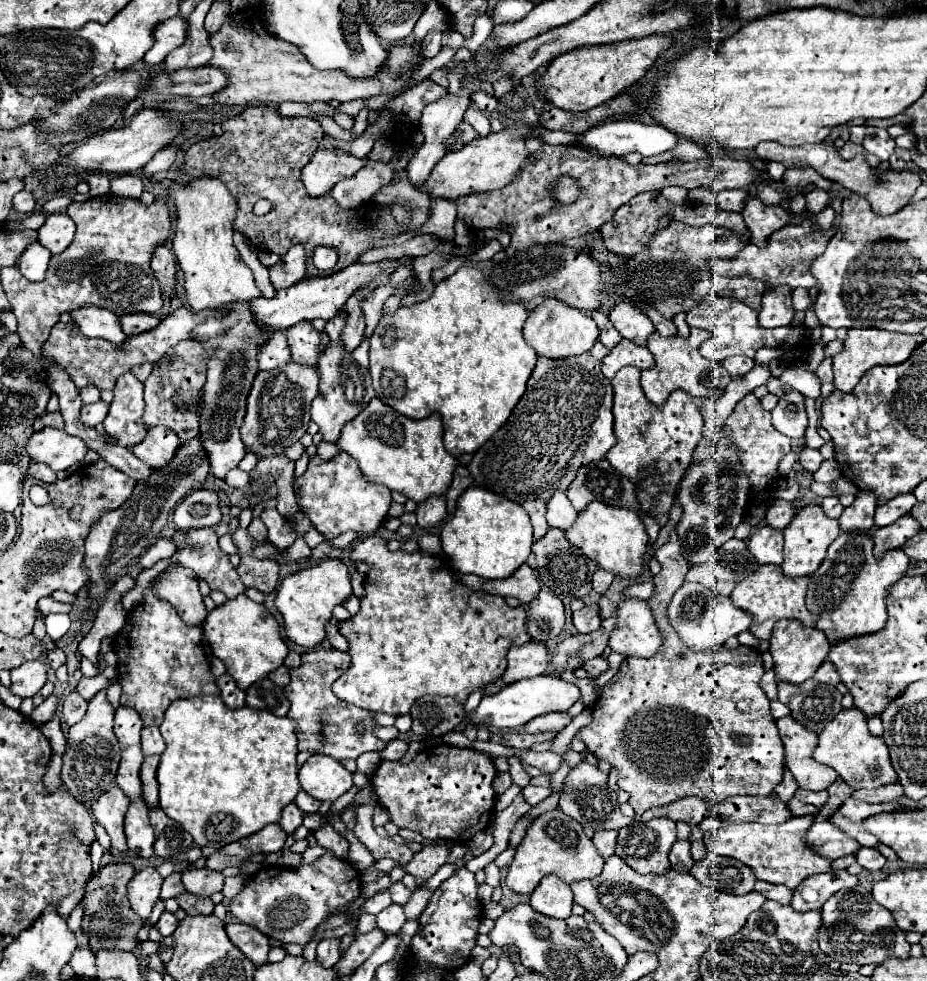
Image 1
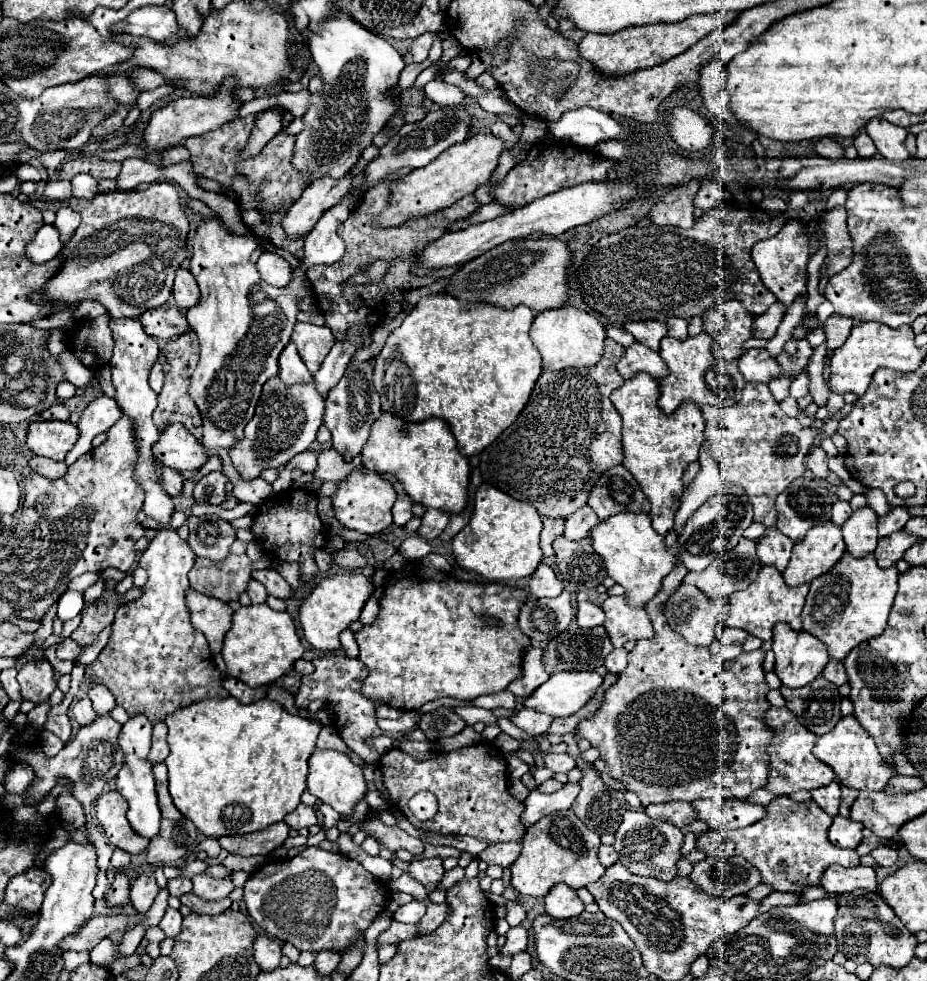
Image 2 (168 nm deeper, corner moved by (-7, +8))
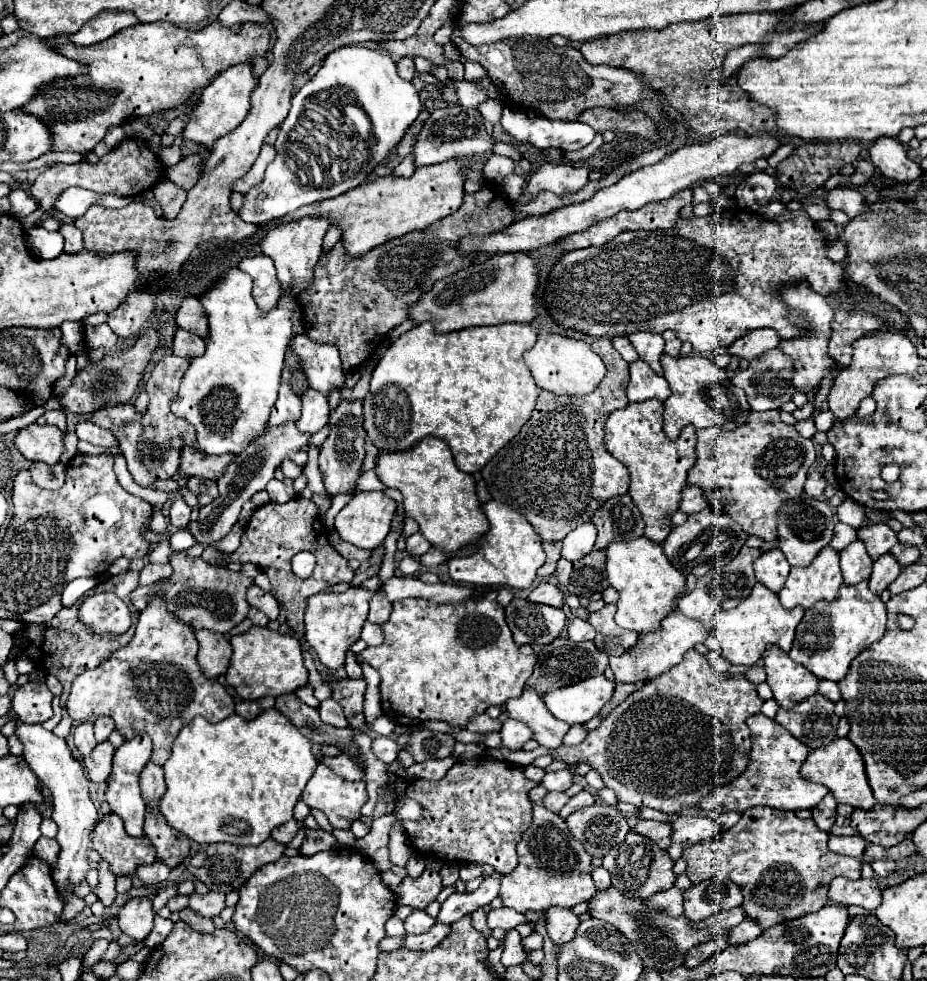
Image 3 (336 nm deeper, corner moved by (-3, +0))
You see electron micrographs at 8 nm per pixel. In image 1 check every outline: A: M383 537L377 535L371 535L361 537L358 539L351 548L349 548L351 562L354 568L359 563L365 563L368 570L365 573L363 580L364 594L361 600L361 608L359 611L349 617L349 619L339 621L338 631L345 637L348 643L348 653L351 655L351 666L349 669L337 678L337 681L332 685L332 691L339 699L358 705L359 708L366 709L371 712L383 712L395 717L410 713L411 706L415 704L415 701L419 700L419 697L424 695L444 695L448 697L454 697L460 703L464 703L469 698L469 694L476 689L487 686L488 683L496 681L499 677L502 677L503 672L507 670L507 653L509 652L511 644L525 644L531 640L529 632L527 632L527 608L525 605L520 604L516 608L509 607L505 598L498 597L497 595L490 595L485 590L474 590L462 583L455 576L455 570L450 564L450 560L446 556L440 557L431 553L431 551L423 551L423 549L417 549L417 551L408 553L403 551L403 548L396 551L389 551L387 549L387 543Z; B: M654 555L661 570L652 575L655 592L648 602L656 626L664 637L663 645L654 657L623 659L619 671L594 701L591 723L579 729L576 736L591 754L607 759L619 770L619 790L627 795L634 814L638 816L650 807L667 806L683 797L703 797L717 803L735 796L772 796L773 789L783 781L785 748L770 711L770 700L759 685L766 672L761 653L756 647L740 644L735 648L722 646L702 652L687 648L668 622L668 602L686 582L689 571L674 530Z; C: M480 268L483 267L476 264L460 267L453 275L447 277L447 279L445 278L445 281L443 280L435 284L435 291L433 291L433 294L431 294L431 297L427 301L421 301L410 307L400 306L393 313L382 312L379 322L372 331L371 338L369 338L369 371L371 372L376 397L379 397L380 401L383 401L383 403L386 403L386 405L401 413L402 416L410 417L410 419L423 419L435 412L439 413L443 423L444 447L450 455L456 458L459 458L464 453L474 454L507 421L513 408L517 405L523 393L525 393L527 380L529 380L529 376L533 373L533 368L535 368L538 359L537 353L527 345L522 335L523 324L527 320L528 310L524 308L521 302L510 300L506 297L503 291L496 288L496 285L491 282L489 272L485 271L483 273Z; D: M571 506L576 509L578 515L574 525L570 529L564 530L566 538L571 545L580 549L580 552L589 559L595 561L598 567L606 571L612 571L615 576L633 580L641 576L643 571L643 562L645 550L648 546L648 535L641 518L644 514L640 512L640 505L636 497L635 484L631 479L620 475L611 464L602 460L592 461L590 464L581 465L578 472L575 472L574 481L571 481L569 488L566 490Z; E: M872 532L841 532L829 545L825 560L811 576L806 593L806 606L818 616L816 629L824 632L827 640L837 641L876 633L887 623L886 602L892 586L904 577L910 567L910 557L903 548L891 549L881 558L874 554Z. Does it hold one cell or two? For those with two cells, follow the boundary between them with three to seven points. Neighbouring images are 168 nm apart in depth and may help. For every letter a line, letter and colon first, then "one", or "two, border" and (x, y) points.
A: one
B: one
C: one
D: two, border (577, 511), (592, 500), (600, 500), (607, 504), (630, 508), (640, 518)
E: one

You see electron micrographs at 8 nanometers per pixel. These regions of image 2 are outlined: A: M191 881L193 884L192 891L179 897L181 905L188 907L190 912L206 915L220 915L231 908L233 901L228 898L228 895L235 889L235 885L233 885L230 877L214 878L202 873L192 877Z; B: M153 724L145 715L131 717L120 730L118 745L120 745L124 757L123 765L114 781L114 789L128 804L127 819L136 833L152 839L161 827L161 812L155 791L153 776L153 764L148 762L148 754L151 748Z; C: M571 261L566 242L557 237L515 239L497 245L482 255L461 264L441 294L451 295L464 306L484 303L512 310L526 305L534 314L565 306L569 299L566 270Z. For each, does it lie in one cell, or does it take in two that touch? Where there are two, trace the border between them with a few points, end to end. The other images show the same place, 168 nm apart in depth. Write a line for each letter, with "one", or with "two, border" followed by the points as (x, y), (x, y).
A: two, border (190, 892), (206, 900), (227, 898)
B: one
C: one

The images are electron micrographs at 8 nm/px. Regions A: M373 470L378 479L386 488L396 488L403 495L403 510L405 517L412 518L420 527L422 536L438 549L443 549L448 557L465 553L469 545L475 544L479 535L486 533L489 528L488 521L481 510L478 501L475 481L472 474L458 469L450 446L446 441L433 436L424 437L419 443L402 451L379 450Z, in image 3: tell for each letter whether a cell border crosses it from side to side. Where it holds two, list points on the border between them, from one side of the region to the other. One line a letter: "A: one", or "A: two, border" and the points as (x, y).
A: one

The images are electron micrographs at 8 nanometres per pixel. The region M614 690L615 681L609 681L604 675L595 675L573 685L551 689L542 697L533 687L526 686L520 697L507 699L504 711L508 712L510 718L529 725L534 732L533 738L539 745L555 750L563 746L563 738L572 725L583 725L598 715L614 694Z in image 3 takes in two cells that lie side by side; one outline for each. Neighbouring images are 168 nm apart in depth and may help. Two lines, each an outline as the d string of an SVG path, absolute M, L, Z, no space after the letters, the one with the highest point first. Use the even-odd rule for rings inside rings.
M595 675L588 677L579 683L573 683L559 689L551 689L547 691L543 698L543 703L557 719L564 721L568 725L576 725L587 723L593 717L598 715L606 702L610 700L615 690L615 681L609 681L604 675Z
M526 686L520 697L507 699L504 711L510 718L529 725L534 732L533 738L550 750L563 746L563 738L571 727L549 713L543 698L533 687Z

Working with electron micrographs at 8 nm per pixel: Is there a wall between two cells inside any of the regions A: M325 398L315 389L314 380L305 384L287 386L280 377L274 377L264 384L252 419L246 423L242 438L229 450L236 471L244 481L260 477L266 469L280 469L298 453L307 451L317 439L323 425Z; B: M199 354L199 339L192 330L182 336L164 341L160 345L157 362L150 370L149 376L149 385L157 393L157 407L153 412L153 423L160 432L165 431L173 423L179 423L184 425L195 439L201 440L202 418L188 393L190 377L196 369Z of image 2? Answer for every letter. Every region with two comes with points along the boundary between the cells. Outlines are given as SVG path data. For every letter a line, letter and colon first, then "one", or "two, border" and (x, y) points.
A: one
B: two, border (157, 362), (162, 367), (162, 386), (159, 394)

